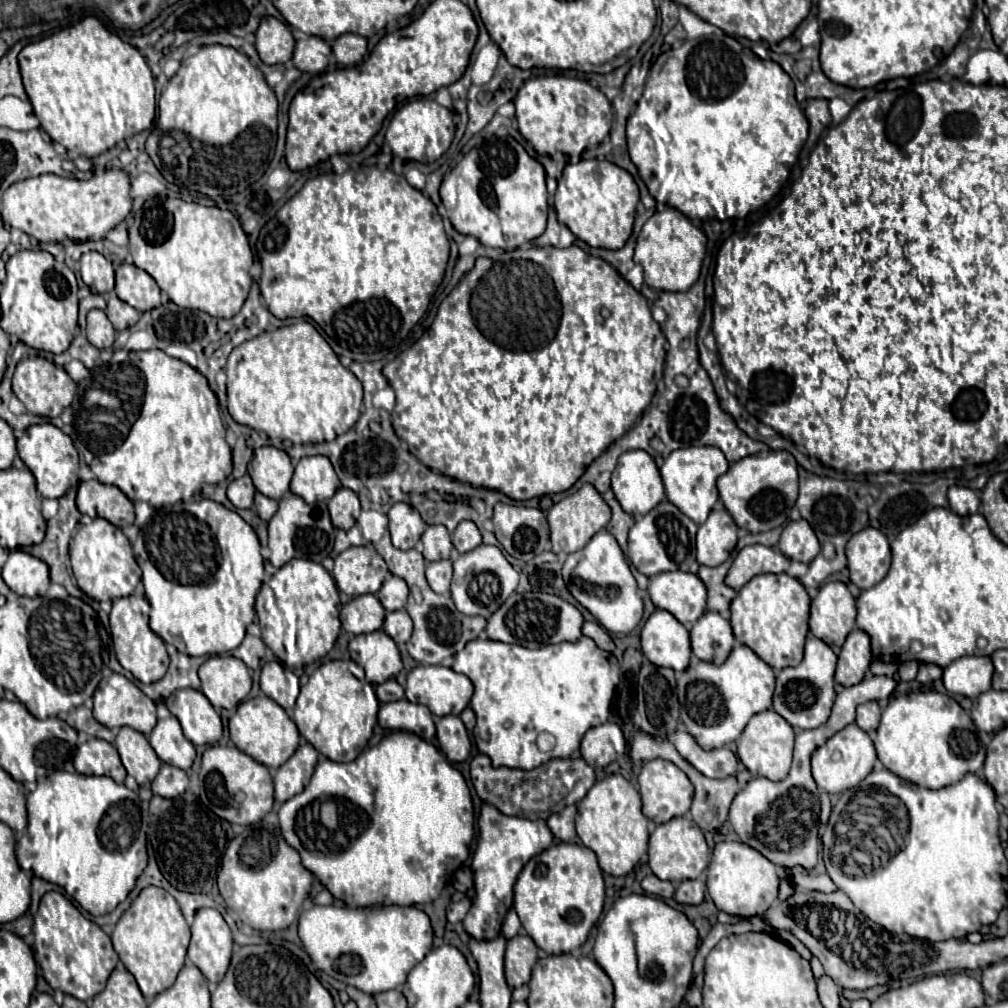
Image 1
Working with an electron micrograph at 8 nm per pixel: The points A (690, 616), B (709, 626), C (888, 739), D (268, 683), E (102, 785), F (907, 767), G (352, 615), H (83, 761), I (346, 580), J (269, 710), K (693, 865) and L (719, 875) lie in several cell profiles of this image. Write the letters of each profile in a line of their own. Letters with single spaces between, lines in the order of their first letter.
A
B
C F
D
E
G
H
I
J
K
L

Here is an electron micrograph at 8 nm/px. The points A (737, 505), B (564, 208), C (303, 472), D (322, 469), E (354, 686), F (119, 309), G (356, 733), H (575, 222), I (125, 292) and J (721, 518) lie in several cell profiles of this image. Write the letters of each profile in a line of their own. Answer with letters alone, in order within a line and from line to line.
A
B H
C D
E G
F
I
J

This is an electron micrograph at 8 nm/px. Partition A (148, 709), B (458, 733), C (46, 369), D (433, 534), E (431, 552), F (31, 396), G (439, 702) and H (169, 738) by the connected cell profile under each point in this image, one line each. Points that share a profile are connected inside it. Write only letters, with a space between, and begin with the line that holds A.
A
B
C F
D E
G
H

